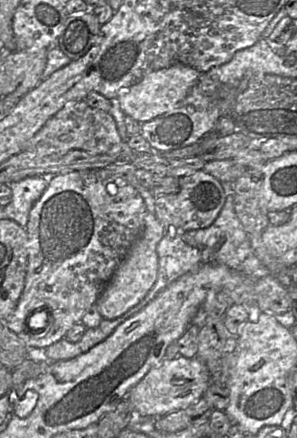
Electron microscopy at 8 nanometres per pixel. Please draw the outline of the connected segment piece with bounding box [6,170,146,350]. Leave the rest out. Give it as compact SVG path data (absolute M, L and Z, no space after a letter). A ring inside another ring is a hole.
M76 170L62 174L56 174L48 178L48 184L29 212L29 218L25 227L27 236L27 265L24 279L24 288L17 301L12 315L6 320L7 327L15 333L25 344L26 348L45 349L53 343L64 338L66 332L75 324L80 323L84 313L96 304L99 296L105 289L114 271L128 254L131 247L140 237L144 228L144 216L146 214L145 203L139 192L121 178L102 177L96 170ZM34 312L45 312L48 316L49 325L37 332L25 330L26 320Z

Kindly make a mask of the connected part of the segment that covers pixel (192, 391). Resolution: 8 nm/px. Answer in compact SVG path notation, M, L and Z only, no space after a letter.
M177 356L172 360L162 359L128 392L126 398L138 416L163 416L188 407L204 395L210 384L210 372L197 356Z

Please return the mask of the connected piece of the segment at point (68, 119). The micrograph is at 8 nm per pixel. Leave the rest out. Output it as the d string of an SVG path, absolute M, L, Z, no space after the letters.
M85 100L67 102L47 120L42 128L24 145L24 149L38 156L62 155L70 150L90 154L114 155L128 147L121 139L113 116L106 111L89 106Z

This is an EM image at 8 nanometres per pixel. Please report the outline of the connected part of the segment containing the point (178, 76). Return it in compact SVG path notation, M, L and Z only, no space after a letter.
M172 64L168 67L147 72L140 80L117 95L123 112L139 123L156 118L181 102L198 82L201 72L185 64Z

